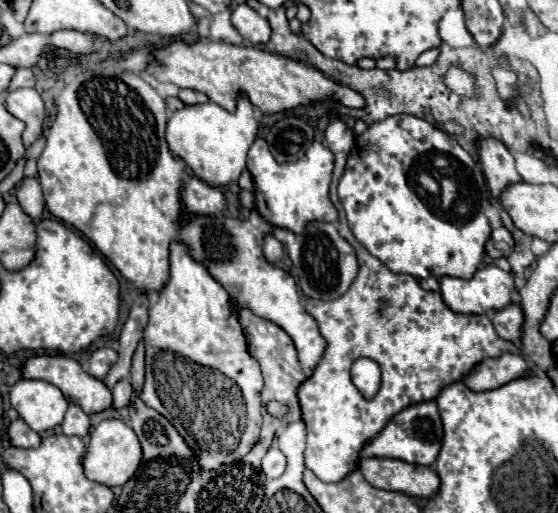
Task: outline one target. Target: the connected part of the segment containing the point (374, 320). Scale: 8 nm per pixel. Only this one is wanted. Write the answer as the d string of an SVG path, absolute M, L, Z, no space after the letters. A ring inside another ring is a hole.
M332 119L326 127L326 141L328 149L334 153L334 177L330 185L330 200L334 201L338 209L338 231L340 235L356 249L360 271L350 285L350 289L332 301L322 299L306 299L304 307L308 315L314 317L318 323L320 335L326 341L326 349L318 365L314 367L312 375L298 387L298 399L302 407L302 419L308 429L308 443L306 443L306 467L324 483L336 483L350 475L358 463L360 463L360 451L366 441L372 441L392 419L392 415L400 413L404 407L432 401L438 397L438 393L462 379L476 363L480 363L486 357L498 357L504 351L518 353L518 347L506 339L500 339L492 327L492 321L488 315L462 315L454 313L440 297L438 291L424 291L416 277L404 275L404 273L392 273L382 261L372 257L368 249L352 235L348 226L346 213L337 194L340 175L344 173L346 159L350 155L350 149L354 147L354 133L346 127L342 119ZM360 357L372 357L380 369L382 369L382 387L374 399L362 399L360 391L354 387L350 379L350 367Z

